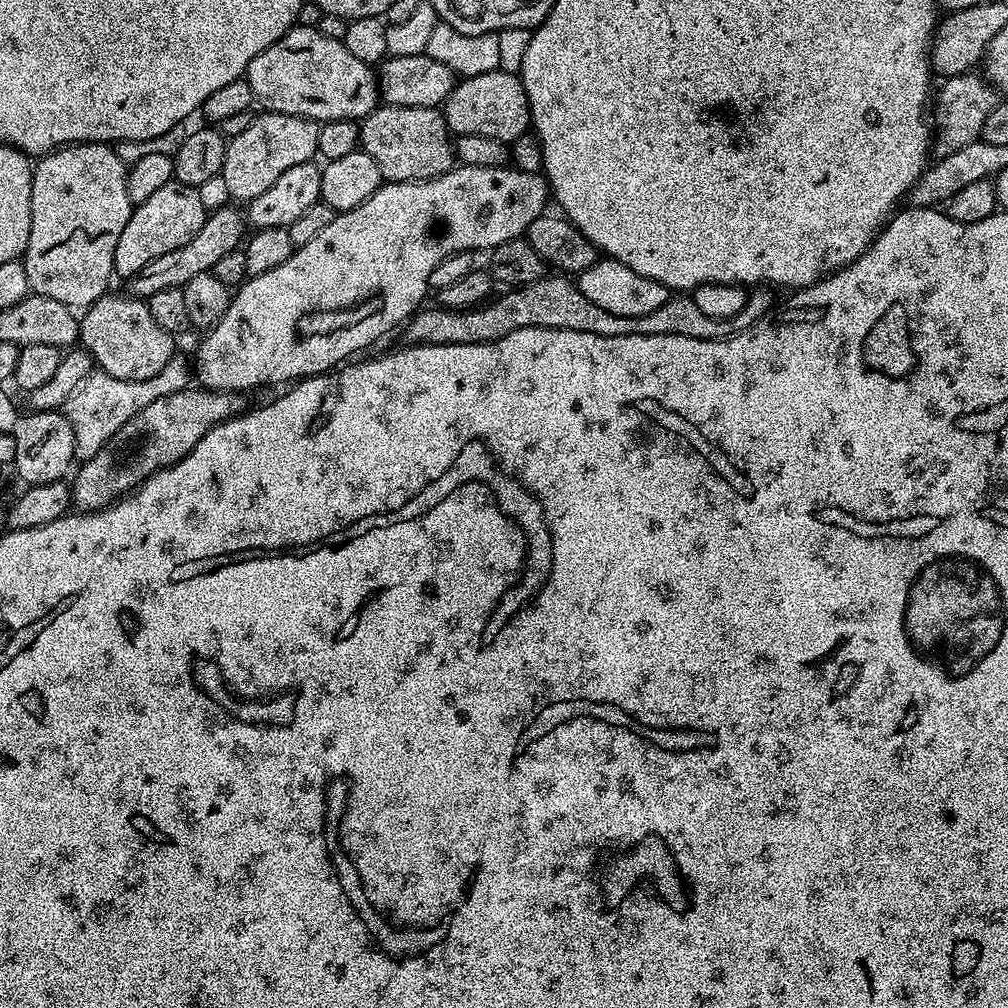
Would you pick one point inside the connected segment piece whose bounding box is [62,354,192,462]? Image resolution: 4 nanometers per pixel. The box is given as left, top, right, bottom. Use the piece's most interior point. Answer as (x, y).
(103, 404)

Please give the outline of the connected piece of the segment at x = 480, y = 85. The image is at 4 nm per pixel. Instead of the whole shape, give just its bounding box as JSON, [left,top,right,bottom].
[442,71,532,142]

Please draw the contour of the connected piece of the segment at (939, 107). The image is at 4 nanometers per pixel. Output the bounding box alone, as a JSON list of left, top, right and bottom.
[930,72,998,158]

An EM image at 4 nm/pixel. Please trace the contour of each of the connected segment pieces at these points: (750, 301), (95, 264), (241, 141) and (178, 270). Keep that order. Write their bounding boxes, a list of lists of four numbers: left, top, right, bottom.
[[403,274,774,345],[22,143,133,310],[222,110,320,202],[131,207,246,298]]

